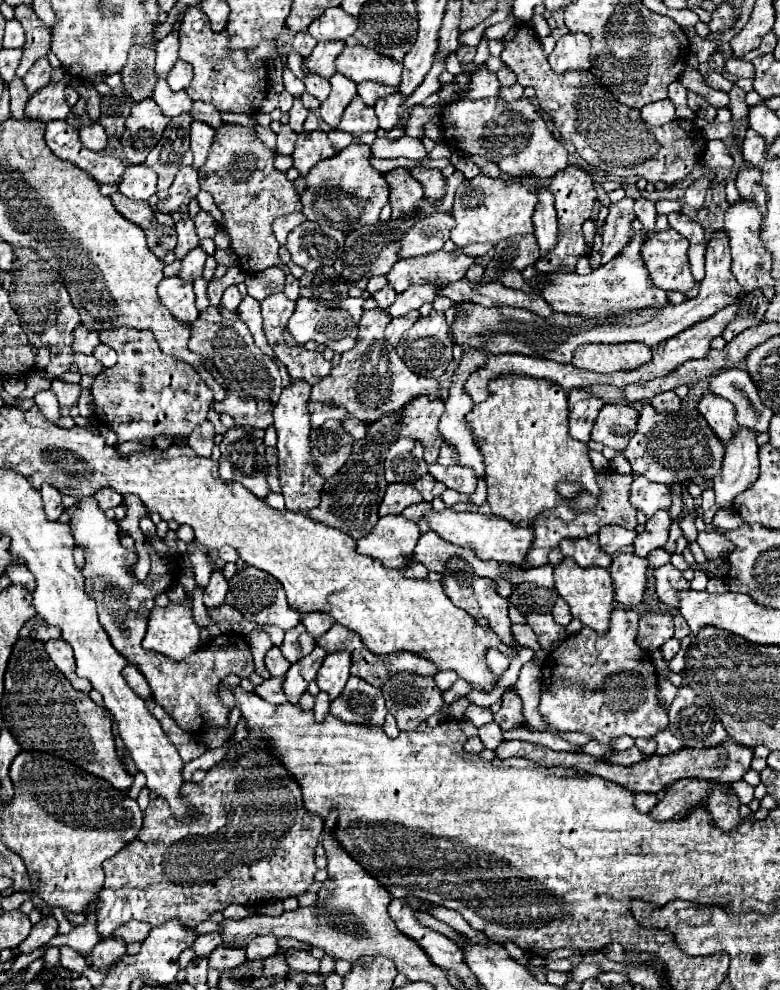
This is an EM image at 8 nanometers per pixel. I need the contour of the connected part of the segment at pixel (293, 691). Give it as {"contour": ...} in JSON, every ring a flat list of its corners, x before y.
{"contour":[[316,644,312,654,304,656,304,660,298,660,296,664,290,666,290,670,286,672,286,682,284,682,284,692,288,696,288,702,296,704,300,700,300,696,304,694,308,682,316,678,316,672,318,672,324,656,326,656,324,648,320,648]]}

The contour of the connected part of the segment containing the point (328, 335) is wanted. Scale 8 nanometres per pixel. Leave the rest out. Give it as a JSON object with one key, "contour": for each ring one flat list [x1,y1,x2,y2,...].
{"contour":[[350,296,342,302,342,308,324,308,308,298,298,298,296,310,288,320,288,330,300,346,314,340,318,344,332,348,334,352,346,352,354,346,354,338,358,332,358,320,362,316,362,310,364,308,360,308,360,298,350,298]]}

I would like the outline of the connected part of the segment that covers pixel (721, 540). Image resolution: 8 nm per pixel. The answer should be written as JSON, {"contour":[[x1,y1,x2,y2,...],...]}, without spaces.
{"contour":[[700,532,696,538,698,546,704,550,708,560,718,560,724,558,728,554,728,550,732,548,730,542,726,542,726,538,720,532]]}

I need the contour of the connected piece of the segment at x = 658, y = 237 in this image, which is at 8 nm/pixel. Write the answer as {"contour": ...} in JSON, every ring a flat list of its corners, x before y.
{"contour":[[666,228,642,244,640,256,648,268,650,280,664,292,688,292,694,286,688,262,690,242,676,230]]}

